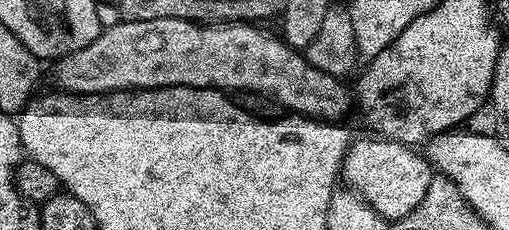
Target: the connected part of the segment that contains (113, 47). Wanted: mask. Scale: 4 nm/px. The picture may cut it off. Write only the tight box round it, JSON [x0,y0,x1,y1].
[54,18,353,122]

